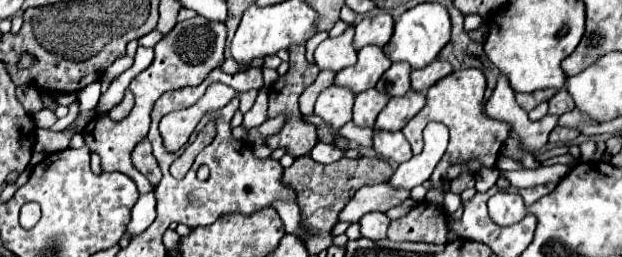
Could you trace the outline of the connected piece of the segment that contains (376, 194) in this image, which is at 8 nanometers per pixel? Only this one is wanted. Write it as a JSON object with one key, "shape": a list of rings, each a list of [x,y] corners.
{"shape":[[[377,184],[377,186],[365,186],[359,190],[351,202],[345,206],[341,214],[341,222],[357,222],[367,212],[385,212],[393,206],[399,206],[409,198],[411,190],[401,190],[391,184]]]}

